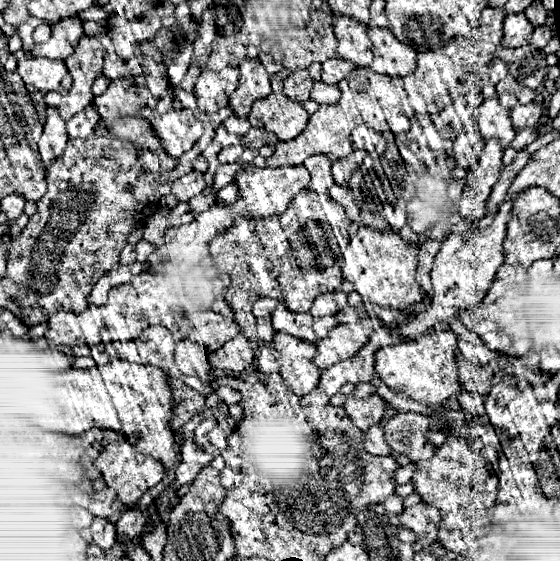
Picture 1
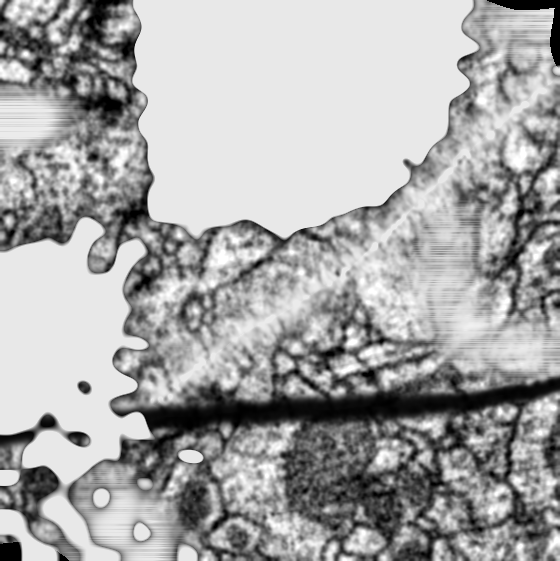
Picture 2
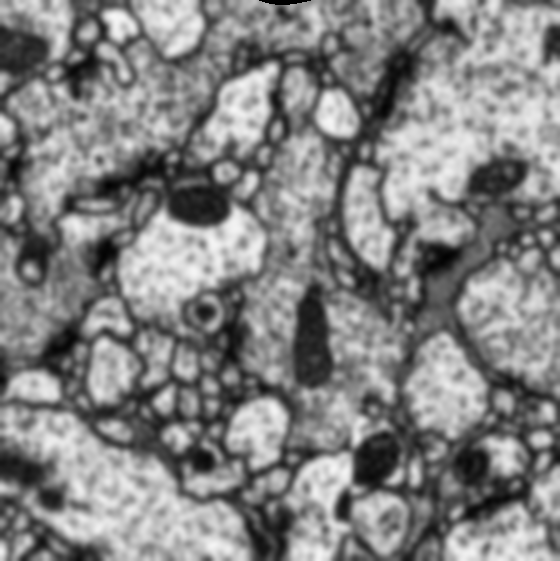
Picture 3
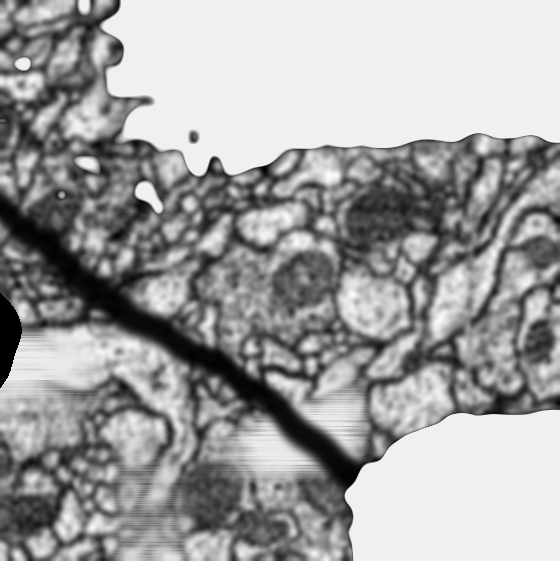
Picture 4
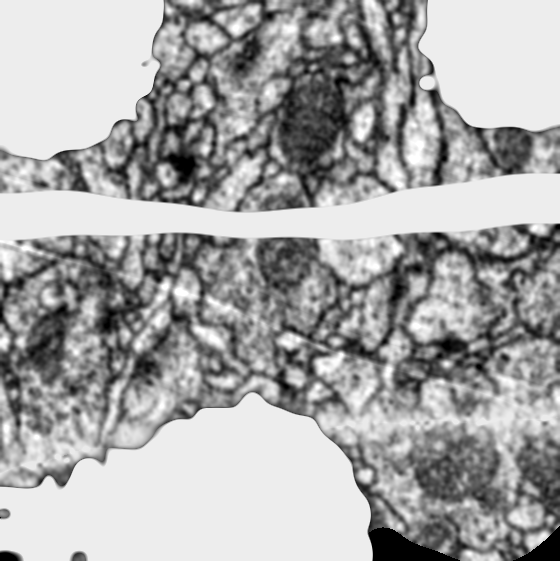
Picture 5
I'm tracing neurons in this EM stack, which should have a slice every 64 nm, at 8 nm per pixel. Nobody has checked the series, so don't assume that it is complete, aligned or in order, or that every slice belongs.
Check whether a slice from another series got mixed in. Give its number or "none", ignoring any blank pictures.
3

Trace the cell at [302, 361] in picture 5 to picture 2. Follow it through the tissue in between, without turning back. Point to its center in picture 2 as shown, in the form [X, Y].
[322, 377]

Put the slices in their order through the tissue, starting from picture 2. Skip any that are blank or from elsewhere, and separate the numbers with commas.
2, 1, 4, 5

